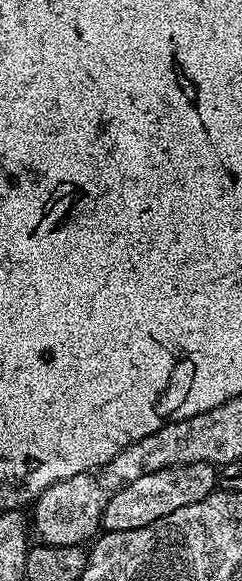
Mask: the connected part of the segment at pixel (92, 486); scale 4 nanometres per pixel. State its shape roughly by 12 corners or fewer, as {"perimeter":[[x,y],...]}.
{"perimeter":[[85,473],[34,501],[42,543],[84,545],[100,531],[109,492]]}

